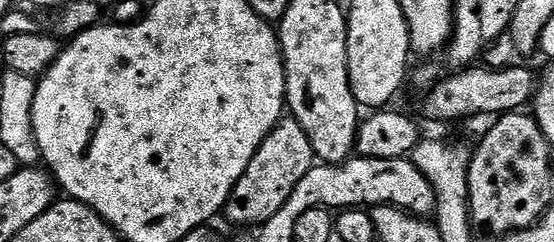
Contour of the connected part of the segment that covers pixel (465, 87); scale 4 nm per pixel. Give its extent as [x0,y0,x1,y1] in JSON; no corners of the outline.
[425,66,538,122]

